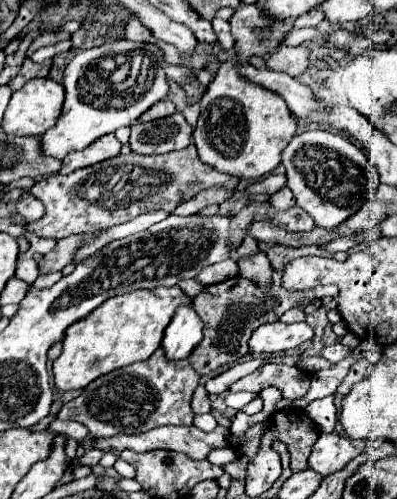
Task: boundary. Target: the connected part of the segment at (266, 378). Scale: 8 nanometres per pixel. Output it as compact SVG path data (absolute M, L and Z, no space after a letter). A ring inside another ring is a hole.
M266 363L254 373L238 379L230 391L250 391L250 393L260 393L264 387L274 385L282 391L286 399L300 399L308 393L310 389L310 373L298 369L298 367L286 367L280 363Z

